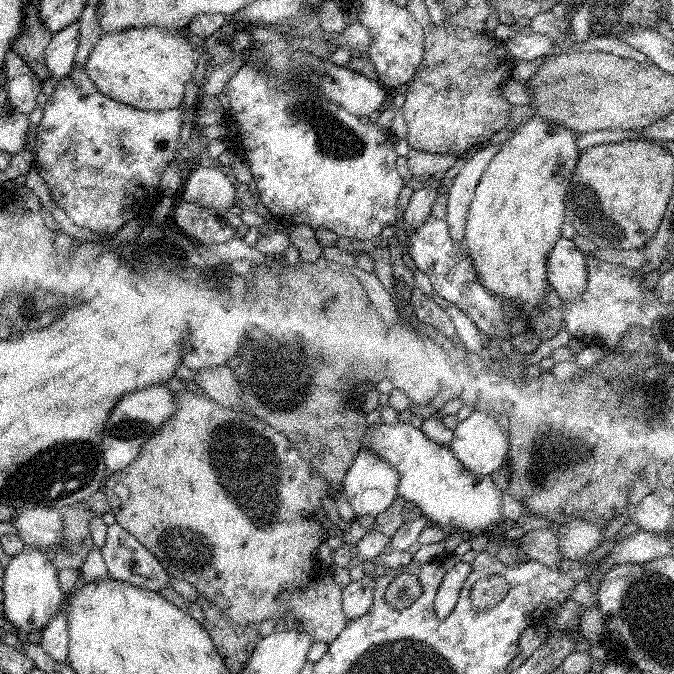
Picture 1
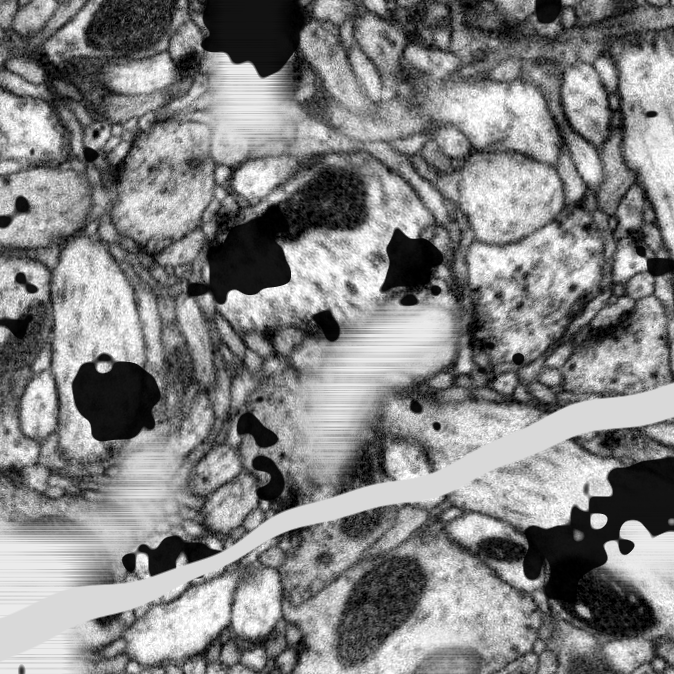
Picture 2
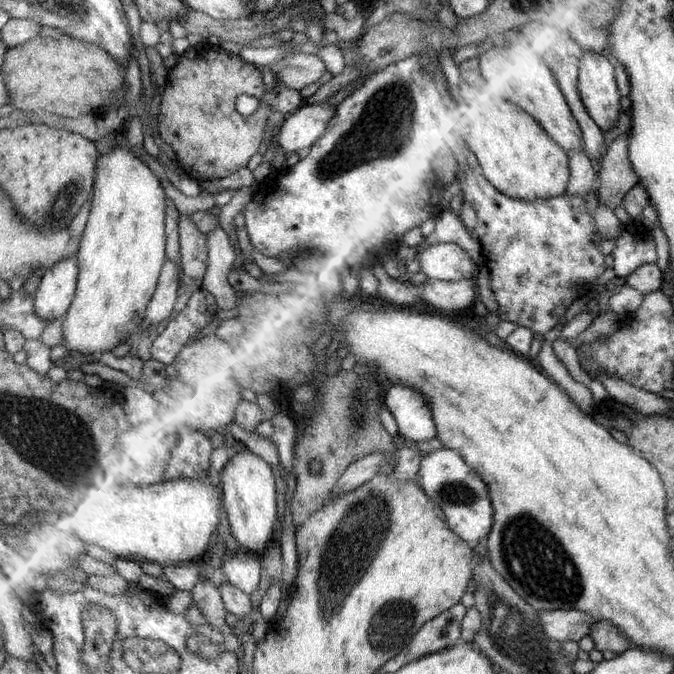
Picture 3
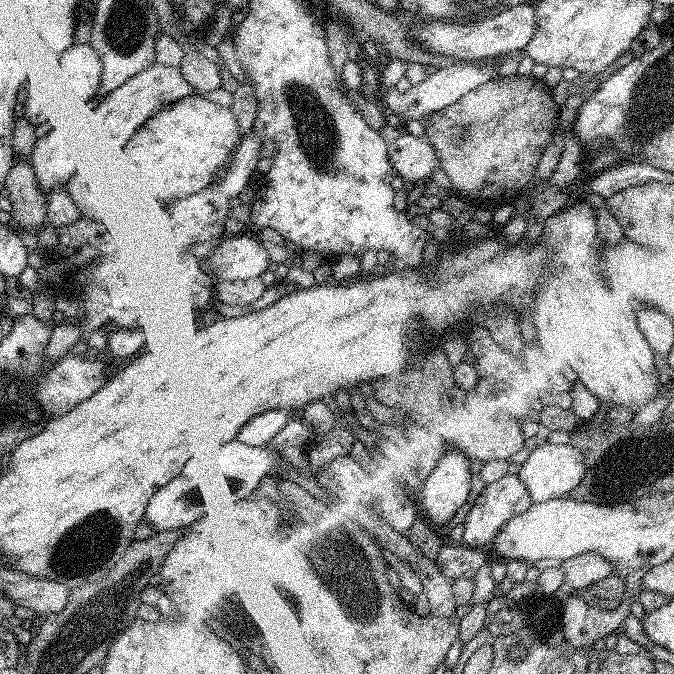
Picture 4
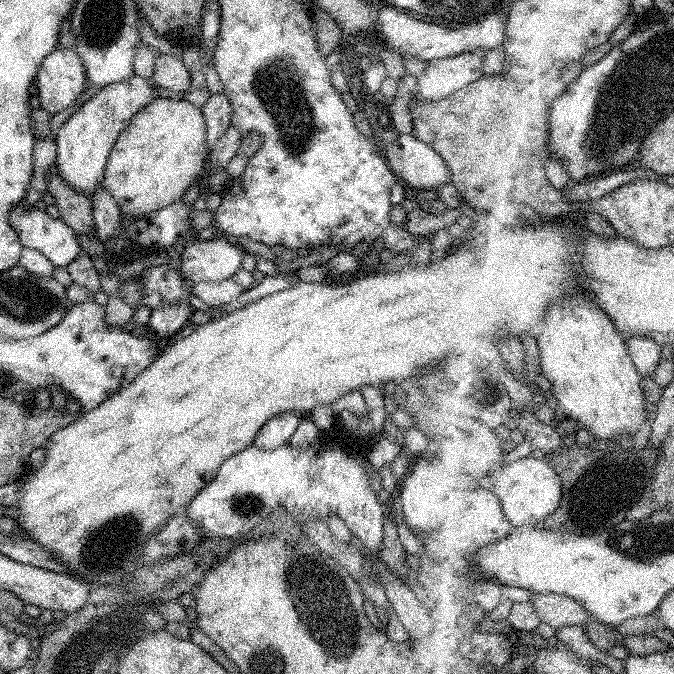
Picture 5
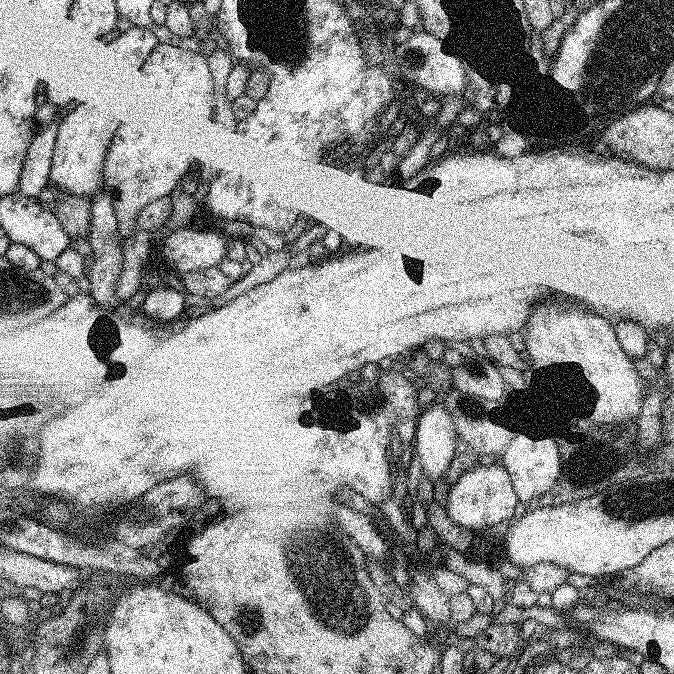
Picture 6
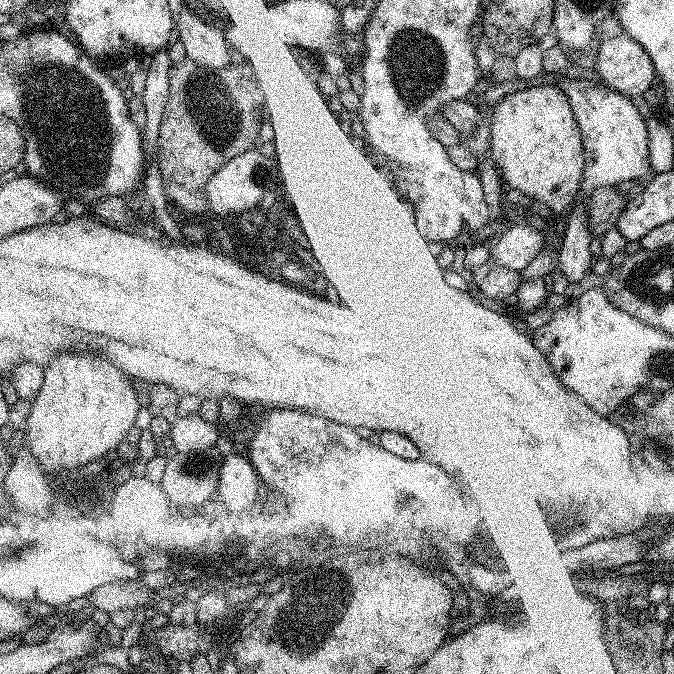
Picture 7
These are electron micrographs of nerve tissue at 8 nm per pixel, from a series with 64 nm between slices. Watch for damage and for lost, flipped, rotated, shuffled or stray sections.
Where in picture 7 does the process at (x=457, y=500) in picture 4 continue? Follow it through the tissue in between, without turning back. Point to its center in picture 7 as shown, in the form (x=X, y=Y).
(x=237, y=483)

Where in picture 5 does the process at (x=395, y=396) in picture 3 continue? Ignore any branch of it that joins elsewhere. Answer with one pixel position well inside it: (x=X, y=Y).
(x=277, y=433)

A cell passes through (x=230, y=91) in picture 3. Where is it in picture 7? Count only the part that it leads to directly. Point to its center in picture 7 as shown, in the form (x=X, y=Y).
(x=203, y=118)

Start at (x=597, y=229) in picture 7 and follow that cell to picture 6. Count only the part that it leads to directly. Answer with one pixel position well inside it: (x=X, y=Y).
(x=75, y=213)

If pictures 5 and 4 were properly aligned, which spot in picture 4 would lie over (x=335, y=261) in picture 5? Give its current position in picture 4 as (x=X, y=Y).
(x=342, y=257)

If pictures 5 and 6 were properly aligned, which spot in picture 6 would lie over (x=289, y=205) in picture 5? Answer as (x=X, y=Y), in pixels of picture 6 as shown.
(x=290, y=143)

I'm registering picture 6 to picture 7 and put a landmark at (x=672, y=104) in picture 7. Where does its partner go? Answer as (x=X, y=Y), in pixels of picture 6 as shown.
(x=26, y=118)

